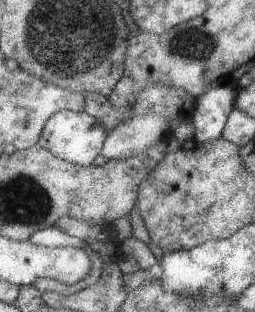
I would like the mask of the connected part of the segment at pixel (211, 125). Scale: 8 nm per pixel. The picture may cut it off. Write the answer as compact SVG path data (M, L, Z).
M224 85L195 100L195 111L191 116L196 125L194 144L203 145L223 137L239 94L238 85Z

